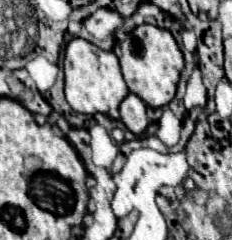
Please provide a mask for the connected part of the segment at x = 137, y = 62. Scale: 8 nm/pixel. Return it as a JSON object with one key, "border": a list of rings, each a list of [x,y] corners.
{"border":[[[143,23],[125,35],[119,43],[121,69],[131,93],[139,95],[149,107],[163,107],[175,97],[177,81],[183,69],[183,53],[169,29]]]}

